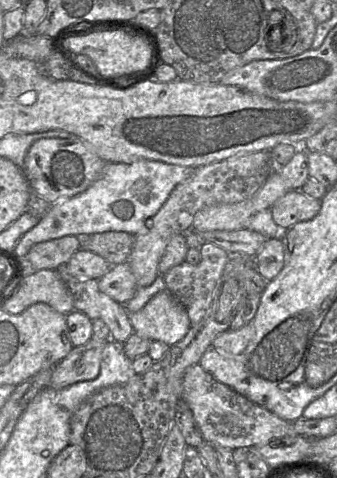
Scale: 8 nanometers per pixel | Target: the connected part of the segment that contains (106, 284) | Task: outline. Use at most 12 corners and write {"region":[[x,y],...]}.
{"region":[[128,263],[98,280],[101,292],[125,305],[138,286]]}

